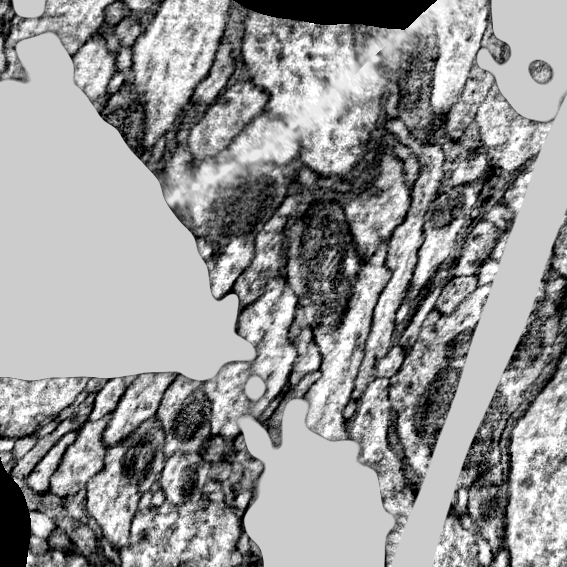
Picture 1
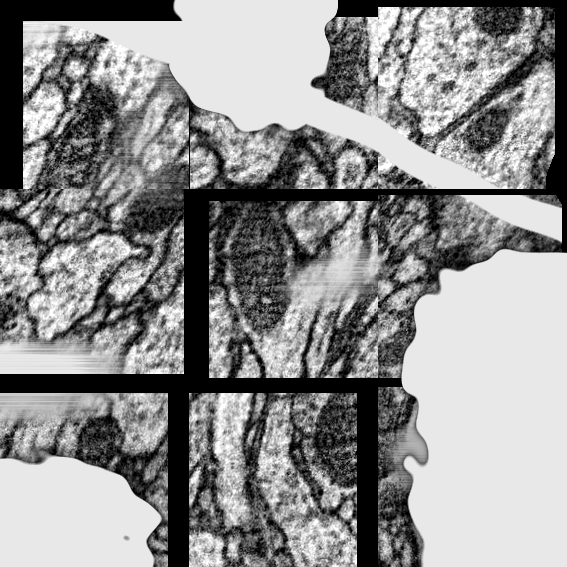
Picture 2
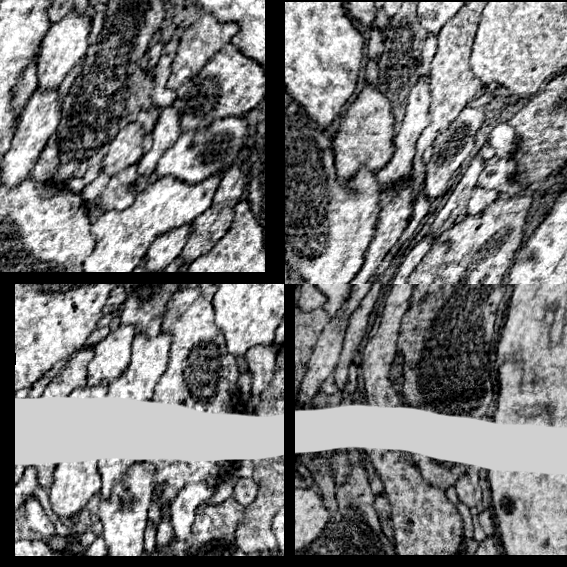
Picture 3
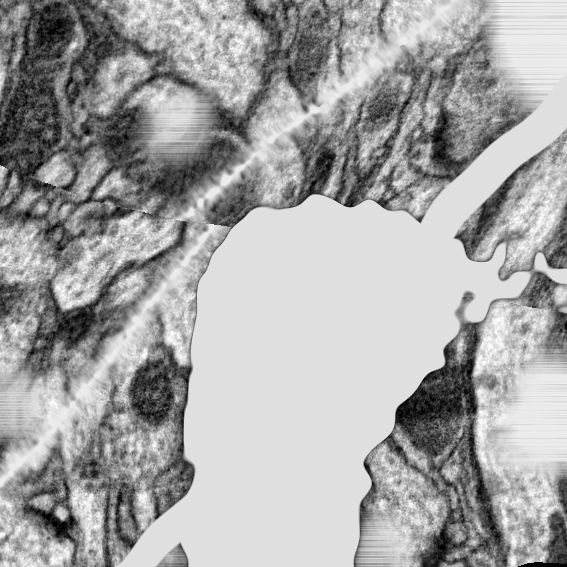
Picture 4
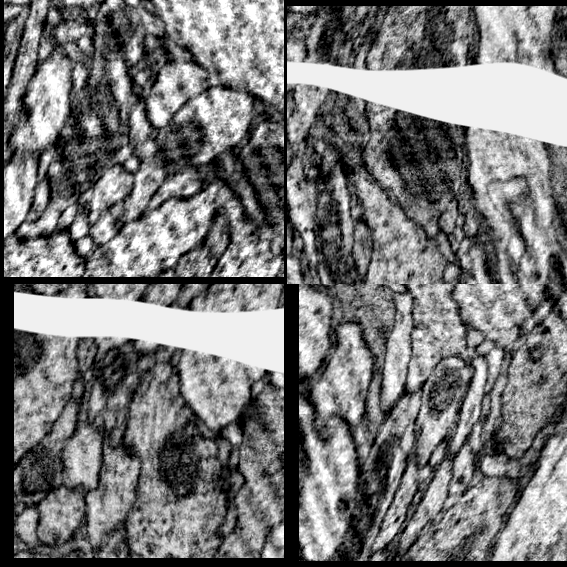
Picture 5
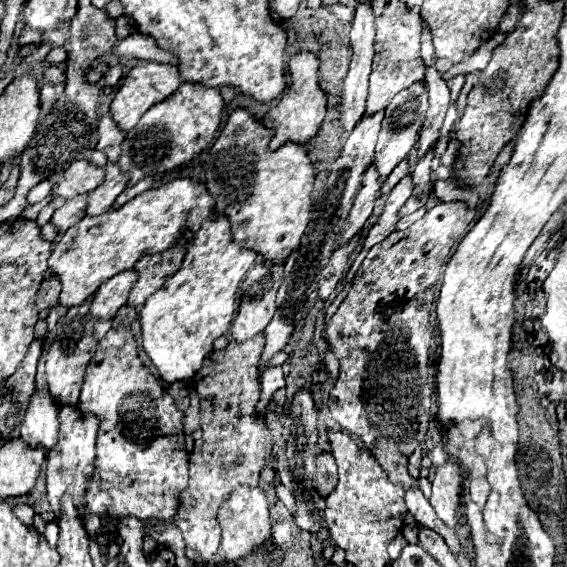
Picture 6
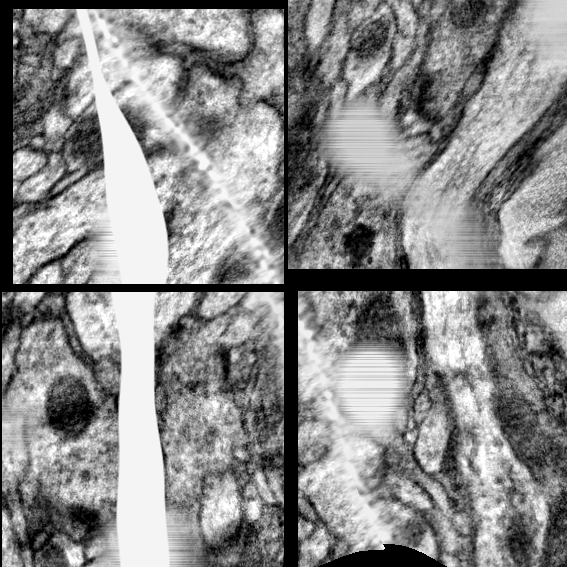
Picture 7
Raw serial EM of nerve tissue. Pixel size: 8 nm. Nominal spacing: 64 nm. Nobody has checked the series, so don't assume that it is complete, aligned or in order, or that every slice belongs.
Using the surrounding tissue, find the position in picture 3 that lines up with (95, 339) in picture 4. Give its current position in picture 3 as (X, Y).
(162, 302)

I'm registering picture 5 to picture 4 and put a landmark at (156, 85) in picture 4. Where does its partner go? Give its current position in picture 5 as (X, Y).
(214, 94)

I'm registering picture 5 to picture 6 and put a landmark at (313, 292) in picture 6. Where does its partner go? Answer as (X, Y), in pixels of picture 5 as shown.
(344, 27)

